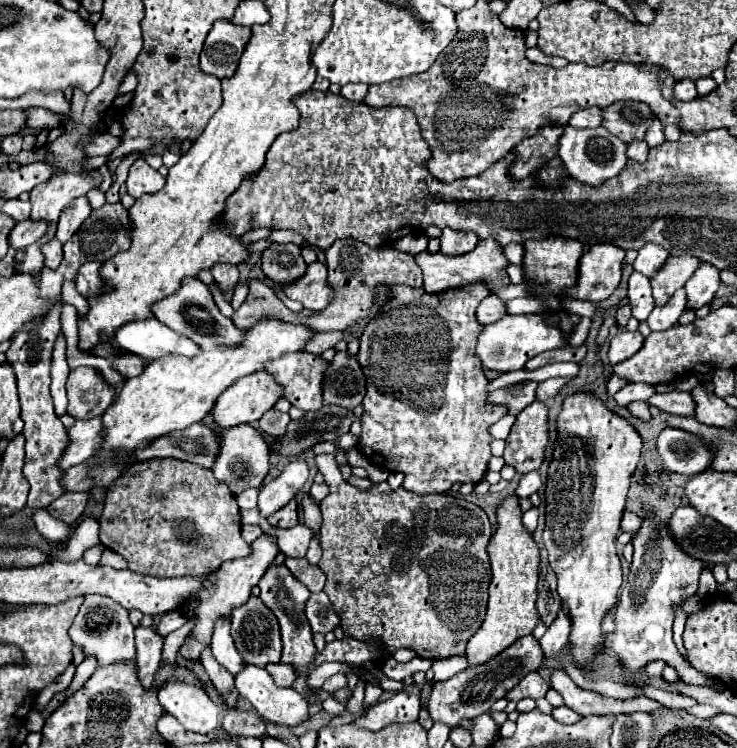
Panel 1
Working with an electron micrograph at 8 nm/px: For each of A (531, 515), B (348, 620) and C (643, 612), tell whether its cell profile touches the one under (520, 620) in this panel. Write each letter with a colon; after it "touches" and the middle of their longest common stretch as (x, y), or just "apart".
A: touches (523, 525)
B: touches (487, 592)
C: apart

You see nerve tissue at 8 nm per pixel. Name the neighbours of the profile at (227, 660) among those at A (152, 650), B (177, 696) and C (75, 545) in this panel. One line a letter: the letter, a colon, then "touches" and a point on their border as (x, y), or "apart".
A: apart
B: apart
C: apart

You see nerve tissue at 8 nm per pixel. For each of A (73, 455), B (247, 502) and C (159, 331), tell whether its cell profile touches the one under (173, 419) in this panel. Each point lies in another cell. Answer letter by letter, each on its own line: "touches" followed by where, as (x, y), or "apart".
A: touches (103, 432)
B: apart
C: touches (174, 353)

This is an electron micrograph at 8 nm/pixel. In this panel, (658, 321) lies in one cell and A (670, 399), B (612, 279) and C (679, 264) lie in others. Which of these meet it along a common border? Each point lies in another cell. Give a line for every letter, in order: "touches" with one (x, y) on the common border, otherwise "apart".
A: apart
B: apart
C: touches (669, 298)

